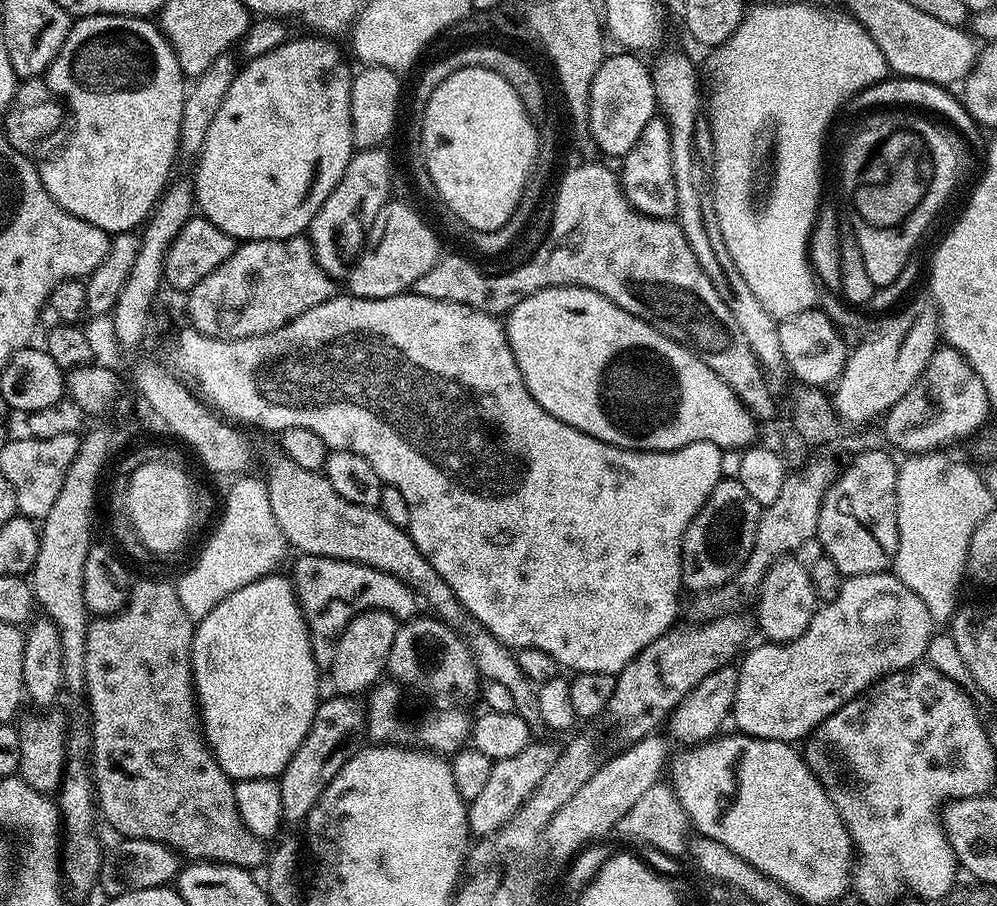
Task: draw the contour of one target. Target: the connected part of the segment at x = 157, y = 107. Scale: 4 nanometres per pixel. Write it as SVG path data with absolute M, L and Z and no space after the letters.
M138 16L79 17L68 32L66 42L62 42L62 50L58 50L54 62L48 68L46 79L52 95L59 98L66 105L68 117L66 127L57 128L51 136L46 137L38 149L40 160L37 159L35 165L40 171L42 186L46 186L50 198L54 202L58 202L58 206L62 210L66 210L70 214L98 226L103 232L115 234L139 229L152 215L153 209L160 203L160 197L164 195L170 181L173 179L172 163L178 160L180 151L180 127L182 126L182 106L184 105L184 93L186 91L186 77L184 71L178 66L178 58L168 44L167 38L159 27L148 18Z

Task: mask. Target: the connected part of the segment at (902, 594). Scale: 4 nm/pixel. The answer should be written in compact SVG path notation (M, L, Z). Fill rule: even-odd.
M891 571L850 576L843 583L844 585L837 590L836 597L829 604L821 603L817 607L814 618L810 618L810 626L806 626L806 634L802 634L794 642L786 642L785 644L760 642L757 648L749 647L743 653L742 661L744 660L744 665L739 665L738 668L740 681L738 682L738 690L736 691L730 717L731 723L733 725L736 723L735 731L737 733L753 736L754 738L762 738L763 740L797 742L796 740L801 739L800 741L803 741L811 736L815 732L816 727L826 718L830 718L830 714L834 714L839 708L846 706L846 702L850 702L855 696L861 696L871 684L875 684L877 680L881 680L884 676L889 676L892 672L905 671L925 659L924 651L927 650L928 643L932 640L934 625L926 606L922 606L922 598L918 598L918 594L914 594L914 590L907 588Z

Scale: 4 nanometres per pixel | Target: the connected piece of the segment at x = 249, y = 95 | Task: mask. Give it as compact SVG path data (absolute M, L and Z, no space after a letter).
M304 34L297 38L289 38L278 50L270 50L270 54L262 54L258 58L248 60L237 71L234 82L230 82L230 90L226 90L226 98L222 98L222 106L218 106L218 114L214 114L214 122L210 122L210 130L206 130L206 142L202 146L196 164L196 180L194 179L194 204L199 215L204 216L214 226L226 230L237 242L249 240L285 240L291 236L307 233L312 224L314 214L330 198L330 190L338 186L346 166L350 162L354 145L352 143L352 119L350 118L350 90L352 89L353 69L340 64L340 52L331 39L319 34Z

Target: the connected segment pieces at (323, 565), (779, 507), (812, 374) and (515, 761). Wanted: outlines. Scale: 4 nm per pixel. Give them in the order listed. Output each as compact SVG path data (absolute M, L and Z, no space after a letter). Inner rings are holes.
M301 555L299 559L296 576L294 575L296 598L304 611L304 621L308 623L316 665L322 670L326 670L334 662L338 638L342 638L348 623L358 614L377 608L386 610L400 622L413 619L417 615L416 593L403 580L388 572L358 562L335 560L325 556Z
M812 460L805 468L789 474L786 482L782 482L778 499L761 511L756 541L739 574L721 588L712 588L708 592L693 595L691 619L696 622L717 620L719 616L727 616L730 612L743 609L743 604L751 605L760 591L760 584L766 578L769 566L775 560L795 553L799 544L817 539L818 514L822 510L824 496L829 486L836 481L837 475L838 467L836 468L832 460Z
M819 307L802 310L802 314L785 316L778 323L778 338L782 342L784 363L789 373L793 372L803 385L809 388L827 389L840 379L848 361L849 345L844 345L845 337L841 329L830 322ZM828 384L828 385L827 385Z
M533 742L526 746L526 750L522 750L522 754L495 761L485 788L478 793L478 798L468 804L469 833L473 837L487 838L493 836L502 826L506 826L506 822L510 822L510 818L518 814L526 798L534 794L538 782L542 782L542 777L550 771L550 766L554 766L557 751L557 745Z

